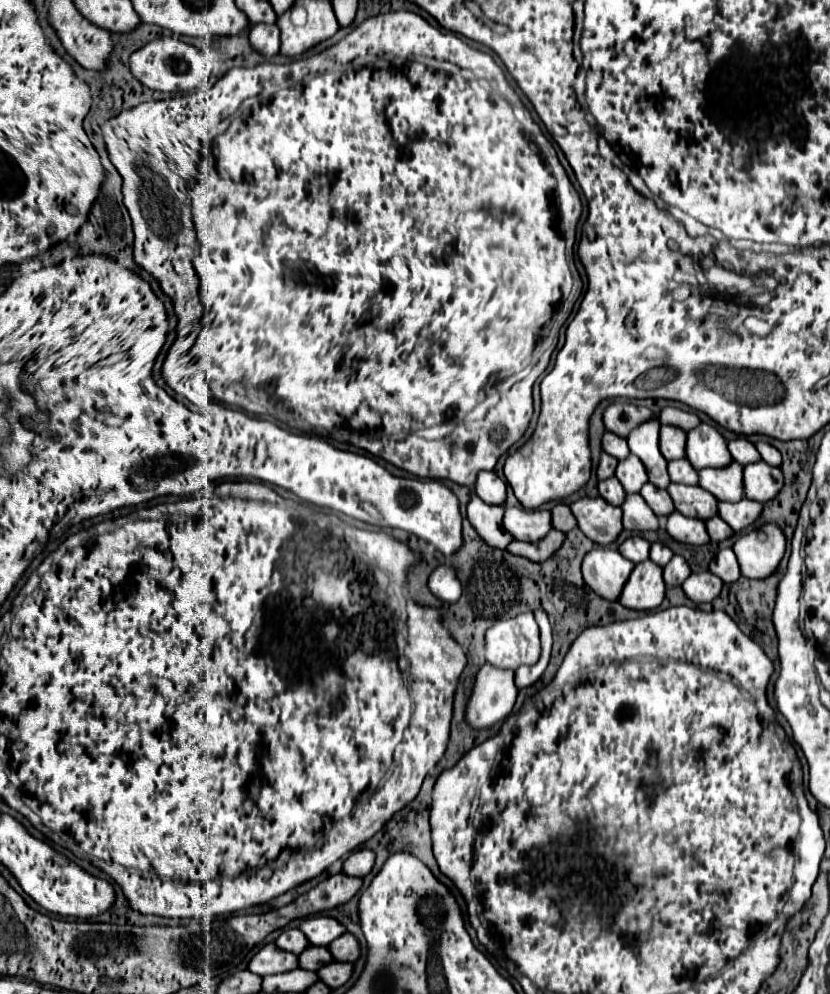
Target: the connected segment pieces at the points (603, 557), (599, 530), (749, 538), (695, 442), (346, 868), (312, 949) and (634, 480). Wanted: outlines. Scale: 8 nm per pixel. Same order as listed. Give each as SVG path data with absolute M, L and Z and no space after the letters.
M594 548L582 560L586 584L610 600L618 600L618 594L622 592L632 568L634 564L630 560L626 560L618 550L610 548Z
M580 498L570 504L578 528L596 544L608 546L622 530L622 510L604 498Z
M768 522L762 528L740 536L732 548L738 556L742 576L760 580L768 578L780 564L786 548L786 538L778 524Z
M702 422L686 436L686 458L696 470L722 468L732 462L730 452L726 450L724 436L712 424Z
M354 850L346 860L344 860L344 866L342 866L342 872L348 874L348 876L366 876L374 866L374 852L372 850Z
M308 946L302 954L298 954L298 966L304 970L316 972L328 962L332 962L332 954L324 946Z
M630 454L628 458L624 458L624 460L618 462L616 478L622 482L622 486L624 486L624 490L626 490L628 494L640 492L642 484L648 482L646 468L644 468L644 464L642 464L634 454Z

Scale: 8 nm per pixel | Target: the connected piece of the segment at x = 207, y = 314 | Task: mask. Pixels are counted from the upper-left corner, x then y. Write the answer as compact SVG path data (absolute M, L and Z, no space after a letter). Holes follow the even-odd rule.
M386 12L366 18L340 42L310 58L288 64L262 62L250 68L230 68L210 90L194 90L162 102L142 102L102 124L102 136L112 164L124 178L124 206L130 212L134 228L134 260L160 282L164 294L172 298L178 316L178 336L162 366L162 376L176 394L186 394L186 400L196 406L218 400L230 409L270 414L280 422L288 422L288 426L290 420L294 424L300 420L310 424L318 434L362 448L414 476L446 478L462 486L474 484L480 470L494 470L498 458L524 434L534 412L532 384L546 370L557 343L555 341L554 347L539 353L542 328L550 322L554 310L570 296L572 274L564 252L564 238L558 232L552 170L538 146L522 134L522 124L510 114L512 104L508 98L512 88L502 70L490 54L472 48L463 40L455 33L444 33L430 26L414 12ZM444 62L470 68L476 78L466 80L462 74L446 70ZM478 80L486 80L490 88L484 88ZM224 122L228 126L220 130ZM186 172L192 182L188 198L200 242L194 270L186 266L186 234L190 234L190 230L186 230Z

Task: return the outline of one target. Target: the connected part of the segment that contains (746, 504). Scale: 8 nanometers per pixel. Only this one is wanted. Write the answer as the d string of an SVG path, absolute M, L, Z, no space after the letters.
M742 498L740 502L718 502L718 514L732 526L732 530L742 530L752 524L762 512L762 504L756 500Z

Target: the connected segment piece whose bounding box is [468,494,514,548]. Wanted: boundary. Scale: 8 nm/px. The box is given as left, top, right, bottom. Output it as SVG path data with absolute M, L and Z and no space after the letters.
M476 494L468 502L468 520L478 530L478 534L482 534L486 542L490 542L490 546L506 548L506 544L514 540L510 534L502 530L502 516L504 516L504 506L486 504Z

